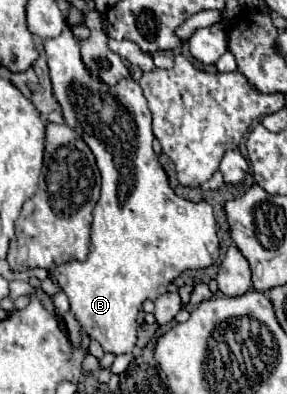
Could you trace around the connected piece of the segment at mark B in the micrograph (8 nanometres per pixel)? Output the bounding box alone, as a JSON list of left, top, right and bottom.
[44,25,218,355]

